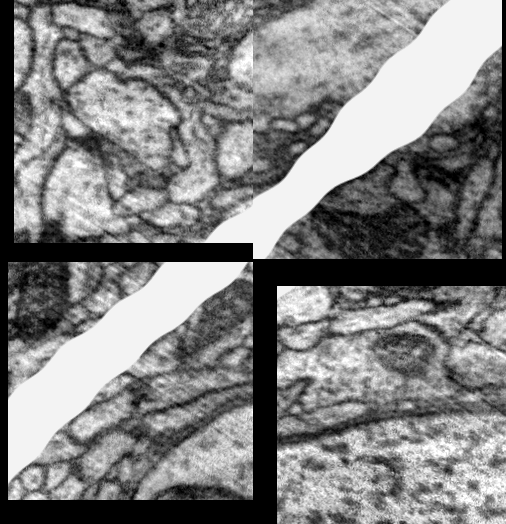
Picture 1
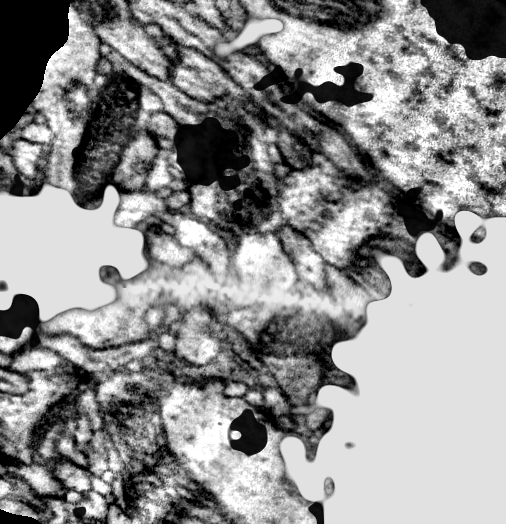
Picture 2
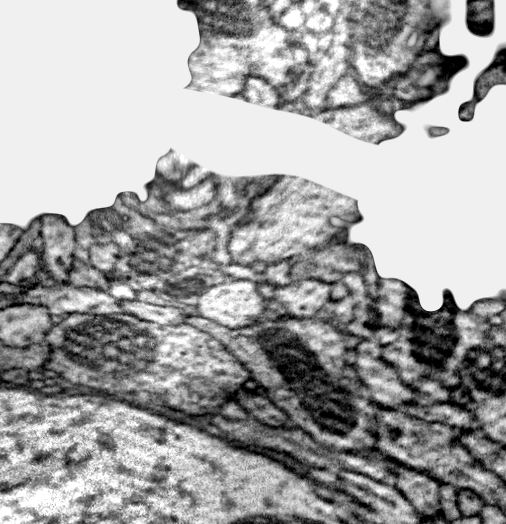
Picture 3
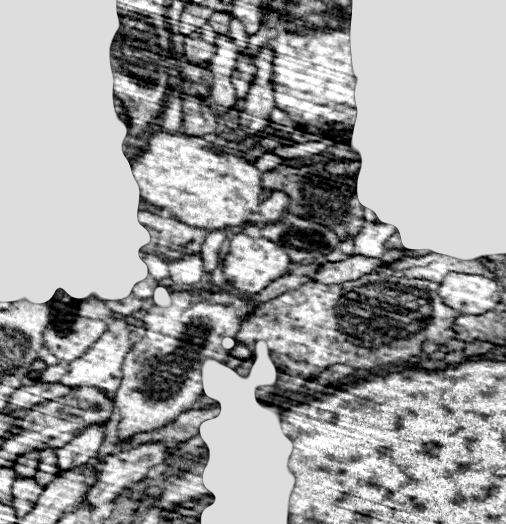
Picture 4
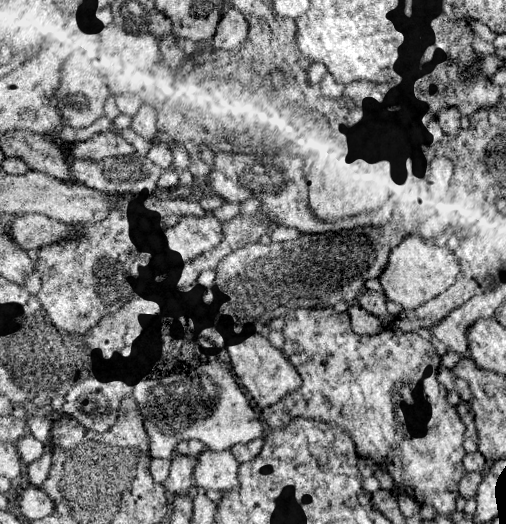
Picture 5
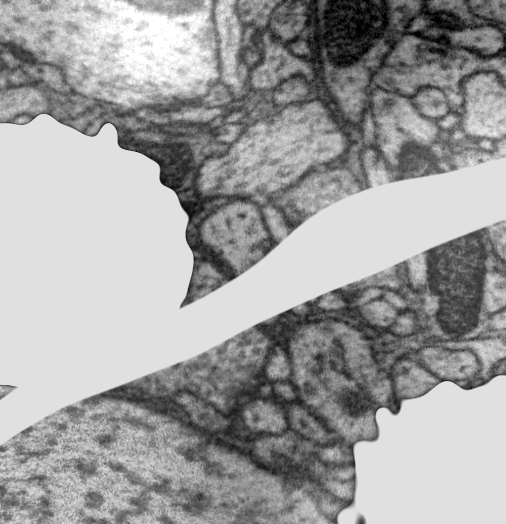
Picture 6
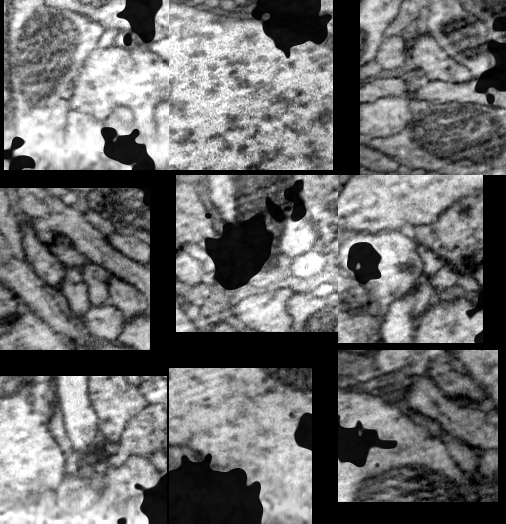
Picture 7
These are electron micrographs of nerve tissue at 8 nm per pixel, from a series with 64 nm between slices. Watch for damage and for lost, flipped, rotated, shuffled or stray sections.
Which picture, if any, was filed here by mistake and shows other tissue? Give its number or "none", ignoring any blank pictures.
5

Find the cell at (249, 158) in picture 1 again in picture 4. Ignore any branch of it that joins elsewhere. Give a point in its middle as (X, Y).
(259, 105)

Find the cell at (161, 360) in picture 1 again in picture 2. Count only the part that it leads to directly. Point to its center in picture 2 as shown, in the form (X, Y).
(186, 109)

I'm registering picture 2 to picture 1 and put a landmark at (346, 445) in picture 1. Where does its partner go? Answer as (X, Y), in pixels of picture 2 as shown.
(382, 147)

